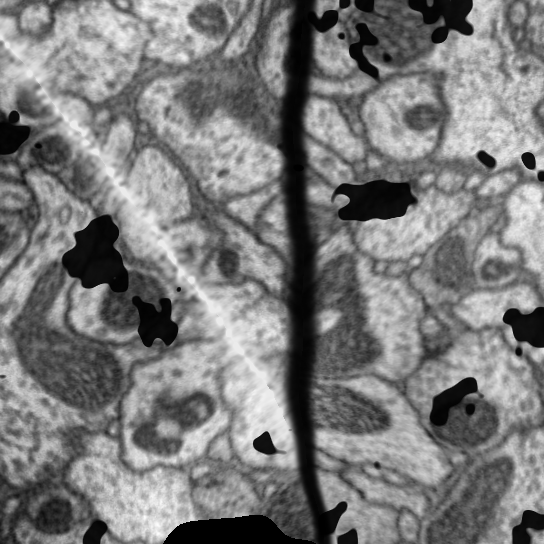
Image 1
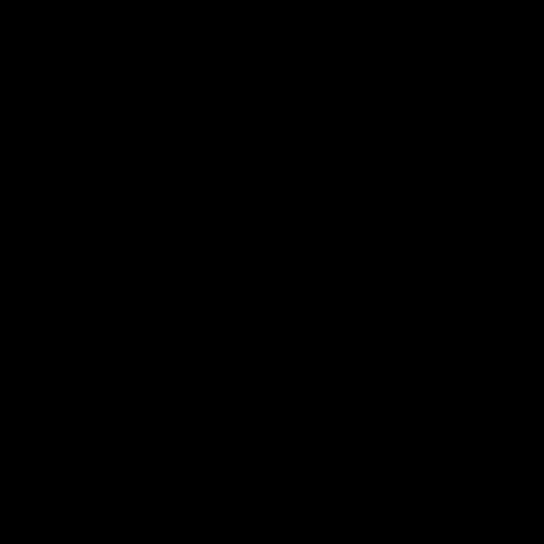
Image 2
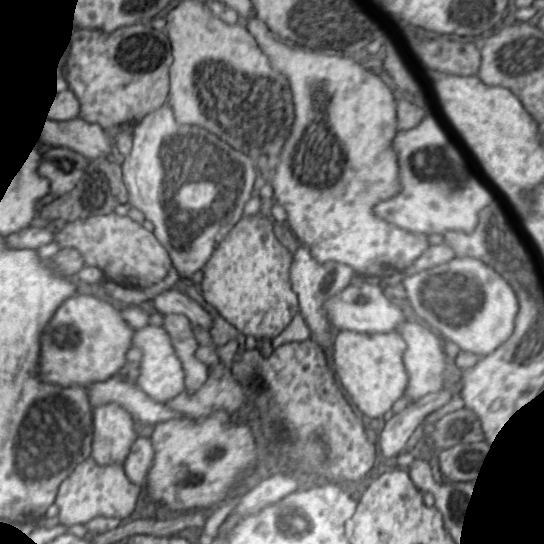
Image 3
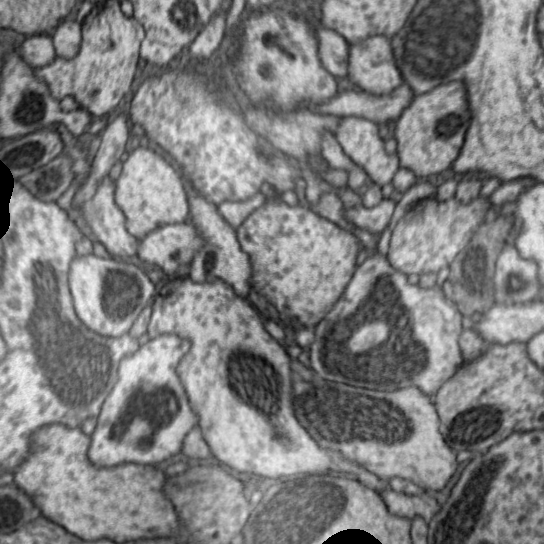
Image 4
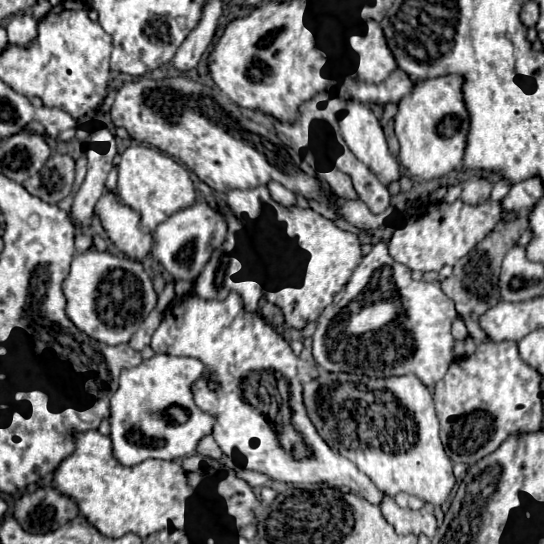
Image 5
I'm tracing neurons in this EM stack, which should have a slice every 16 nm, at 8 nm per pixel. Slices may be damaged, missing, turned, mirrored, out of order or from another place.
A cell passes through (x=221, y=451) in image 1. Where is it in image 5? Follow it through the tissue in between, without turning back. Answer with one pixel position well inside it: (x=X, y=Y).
(x=208, y=447)

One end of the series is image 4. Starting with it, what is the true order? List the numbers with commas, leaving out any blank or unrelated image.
4, 3, 1, 5

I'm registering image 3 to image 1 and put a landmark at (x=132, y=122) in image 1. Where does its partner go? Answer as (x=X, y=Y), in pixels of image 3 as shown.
(x=381, y=445)

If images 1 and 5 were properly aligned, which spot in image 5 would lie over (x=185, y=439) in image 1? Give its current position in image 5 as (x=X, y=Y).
(x=171, y=437)

